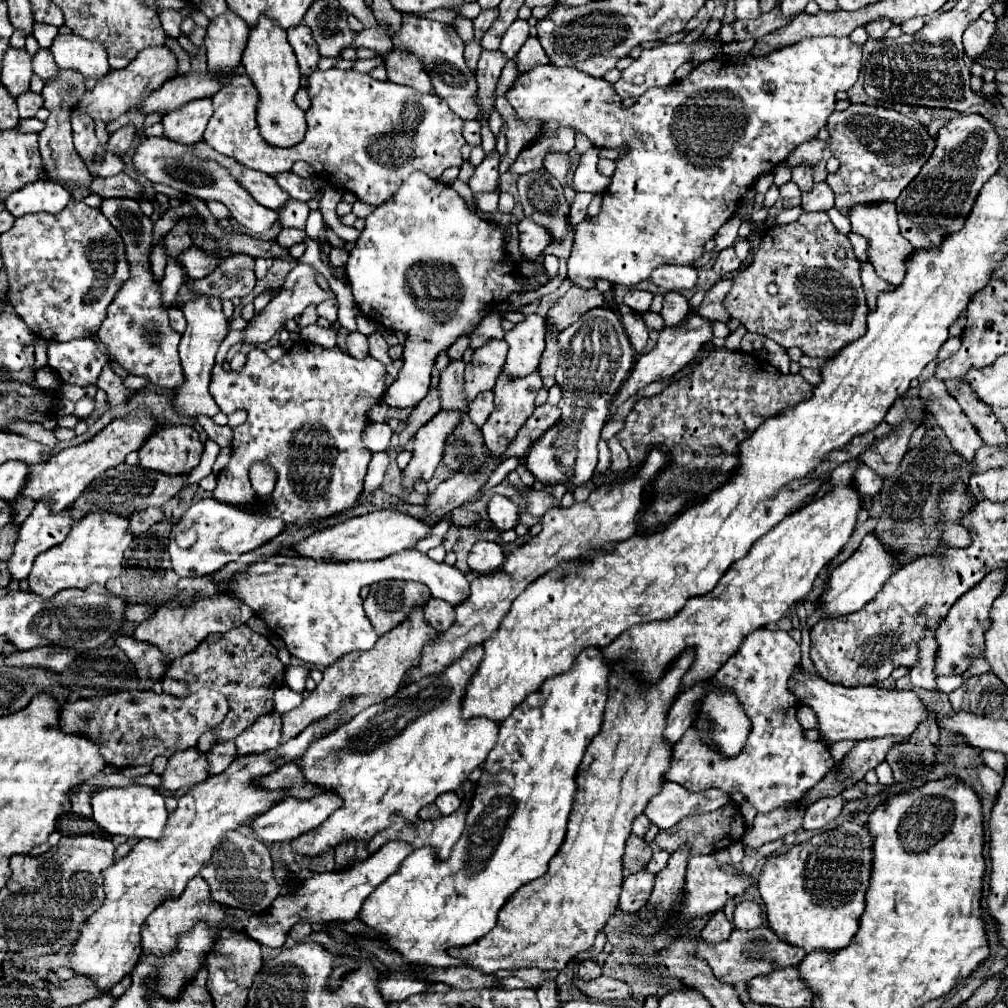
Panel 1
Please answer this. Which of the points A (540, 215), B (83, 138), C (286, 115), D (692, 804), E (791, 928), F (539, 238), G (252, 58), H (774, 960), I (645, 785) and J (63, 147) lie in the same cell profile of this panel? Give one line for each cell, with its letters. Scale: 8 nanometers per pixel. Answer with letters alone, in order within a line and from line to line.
A
B
C G
D
E
F
H
I
J

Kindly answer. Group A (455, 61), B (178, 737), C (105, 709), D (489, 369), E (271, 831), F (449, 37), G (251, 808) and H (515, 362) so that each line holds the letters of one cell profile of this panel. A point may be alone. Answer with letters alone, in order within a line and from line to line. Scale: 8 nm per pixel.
A F
B C
D
E
G
H

